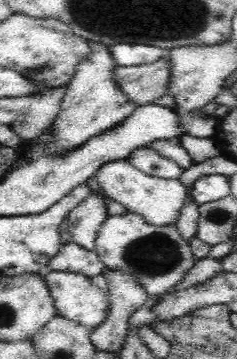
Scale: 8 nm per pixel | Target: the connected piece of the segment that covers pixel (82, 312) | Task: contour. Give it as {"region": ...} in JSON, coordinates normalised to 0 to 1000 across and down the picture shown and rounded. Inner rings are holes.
{"region":[[[203,755],[177,766],[253,883],[376,916],[414,911],[447,889],[460,822],[380,772],[287,755]]]}

